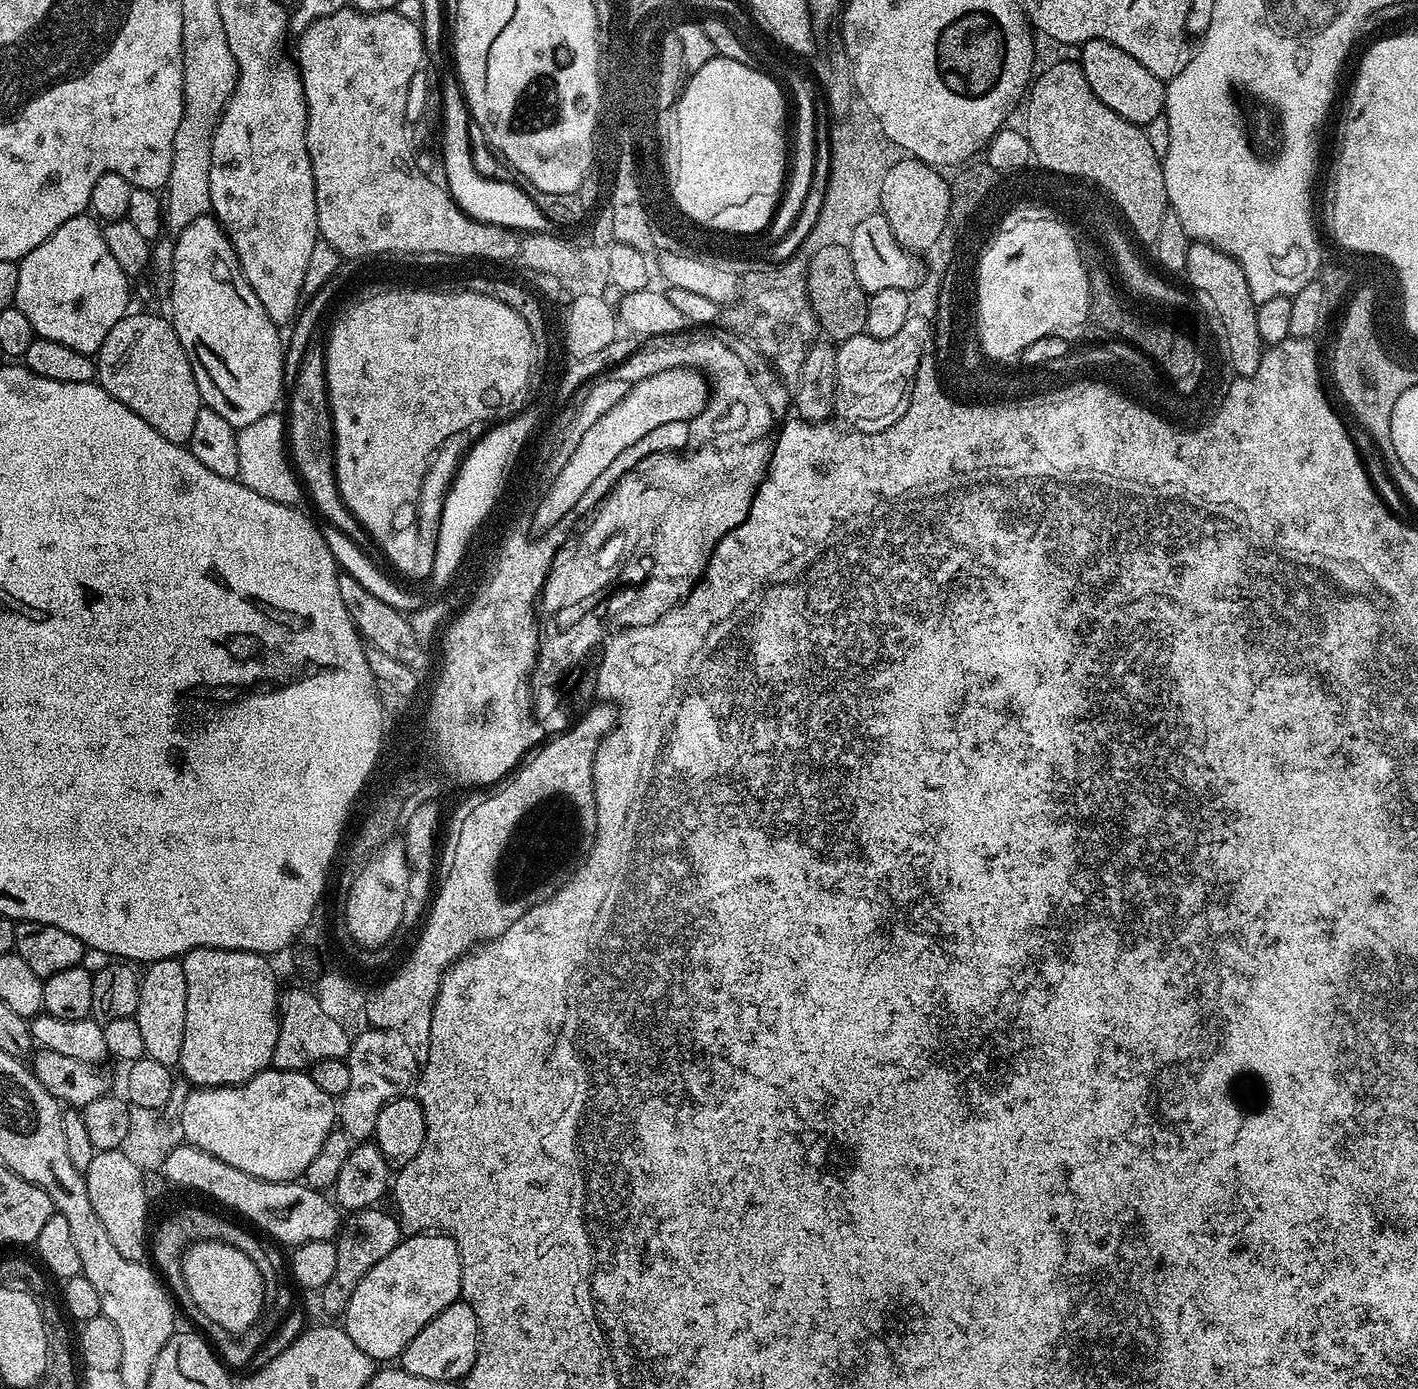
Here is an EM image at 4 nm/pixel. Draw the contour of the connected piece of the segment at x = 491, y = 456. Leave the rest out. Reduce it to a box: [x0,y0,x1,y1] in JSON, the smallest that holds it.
[429,416,536,590]

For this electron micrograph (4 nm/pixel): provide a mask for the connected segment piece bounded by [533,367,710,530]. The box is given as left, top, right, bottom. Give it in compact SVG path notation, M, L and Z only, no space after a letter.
M691 367L660 368L653 376L648 376L637 384L633 383L622 402L611 408L604 415L604 419L596 423L595 430L585 434L578 446L574 446L574 454L570 454L570 460L554 478L550 494L545 495L537 506L533 527L545 530L559 522L577 505L578 498L582 497L590 482L594 481L626 446L632 445L654 427L679 420L691 422L701 415L708 407L710 395L710 384L704 381L704 376L703 371L696 371Z

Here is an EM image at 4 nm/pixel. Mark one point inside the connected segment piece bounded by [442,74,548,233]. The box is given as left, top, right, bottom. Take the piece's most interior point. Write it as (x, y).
(491, 201)

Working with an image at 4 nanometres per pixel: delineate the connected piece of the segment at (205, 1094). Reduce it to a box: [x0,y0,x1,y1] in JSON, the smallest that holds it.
[180,1070,338,1182]

